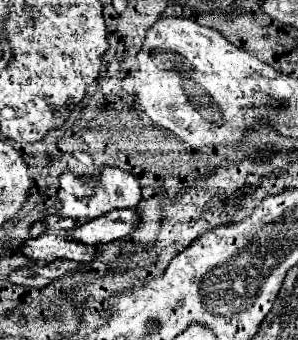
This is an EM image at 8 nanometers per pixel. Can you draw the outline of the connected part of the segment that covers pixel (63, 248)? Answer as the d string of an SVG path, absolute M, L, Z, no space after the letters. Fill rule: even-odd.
M43 233L35 239L29 239L21 245L23 255L27 255L33 261L53 263L55 259L69 259L79 263L91 263L97 255L95 245L83 245L79 241L69 241L63 235L49 235Z

